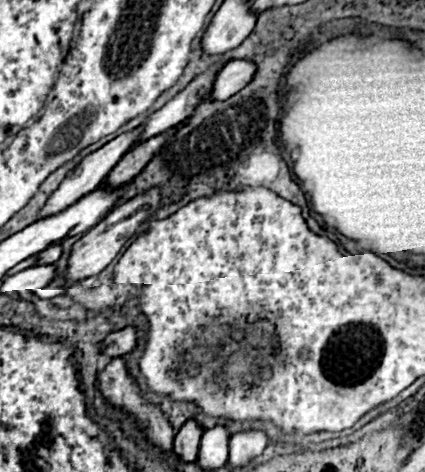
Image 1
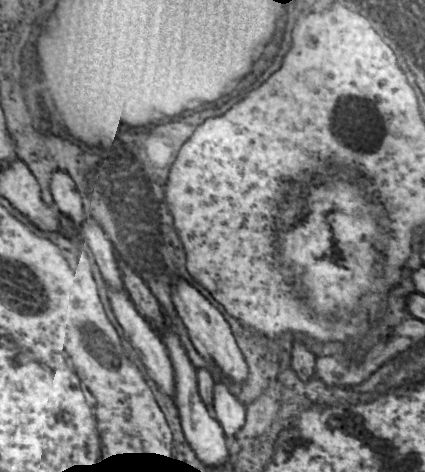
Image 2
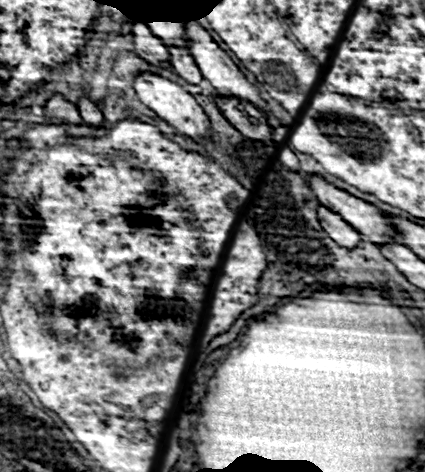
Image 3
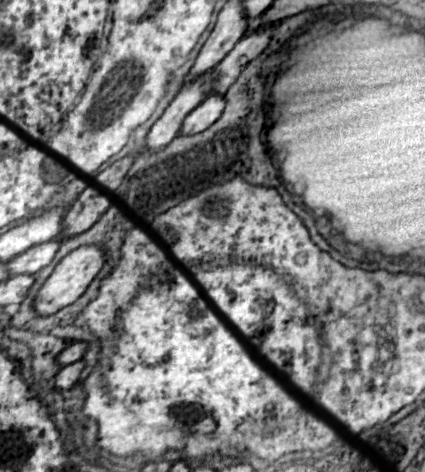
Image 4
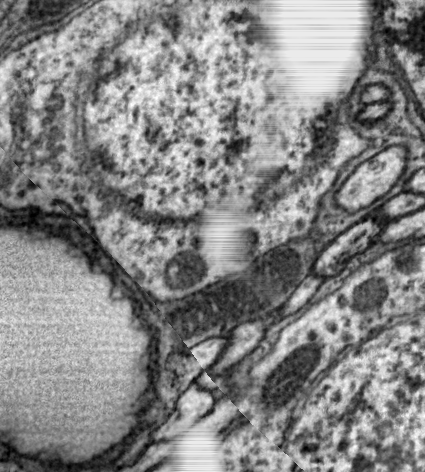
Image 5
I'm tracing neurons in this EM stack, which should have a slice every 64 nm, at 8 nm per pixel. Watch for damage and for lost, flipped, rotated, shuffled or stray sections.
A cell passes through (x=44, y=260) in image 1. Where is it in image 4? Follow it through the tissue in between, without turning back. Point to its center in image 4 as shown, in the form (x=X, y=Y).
(x=32, y=261)

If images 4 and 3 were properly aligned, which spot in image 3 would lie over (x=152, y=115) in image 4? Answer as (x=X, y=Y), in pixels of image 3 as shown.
(x=327, y=170)

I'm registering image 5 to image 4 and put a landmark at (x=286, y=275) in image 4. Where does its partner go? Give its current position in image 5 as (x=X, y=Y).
(x=122, y=194)

